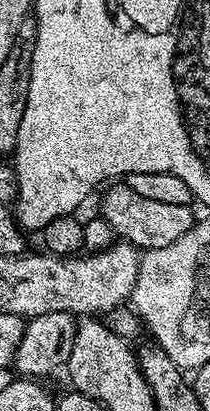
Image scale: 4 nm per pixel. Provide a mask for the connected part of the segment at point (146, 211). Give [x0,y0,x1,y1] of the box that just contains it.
[99,184,194,251]

